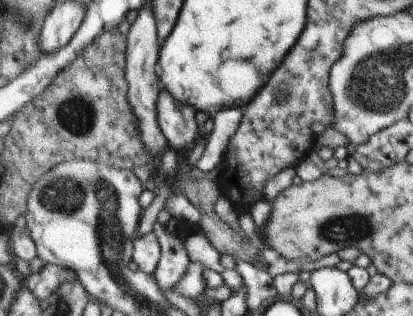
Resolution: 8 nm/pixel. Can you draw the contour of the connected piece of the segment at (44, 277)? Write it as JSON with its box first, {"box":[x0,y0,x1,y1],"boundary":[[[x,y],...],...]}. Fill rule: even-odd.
{"box":[24,263,78,300],"boundary":[[[46,263],[44,270],[38,274],[31,274],[26,277],[24,284],[40,298],[49,300],[60,287],[61,282],[66,278],[77,278],[78,274],[64,266]]]}

